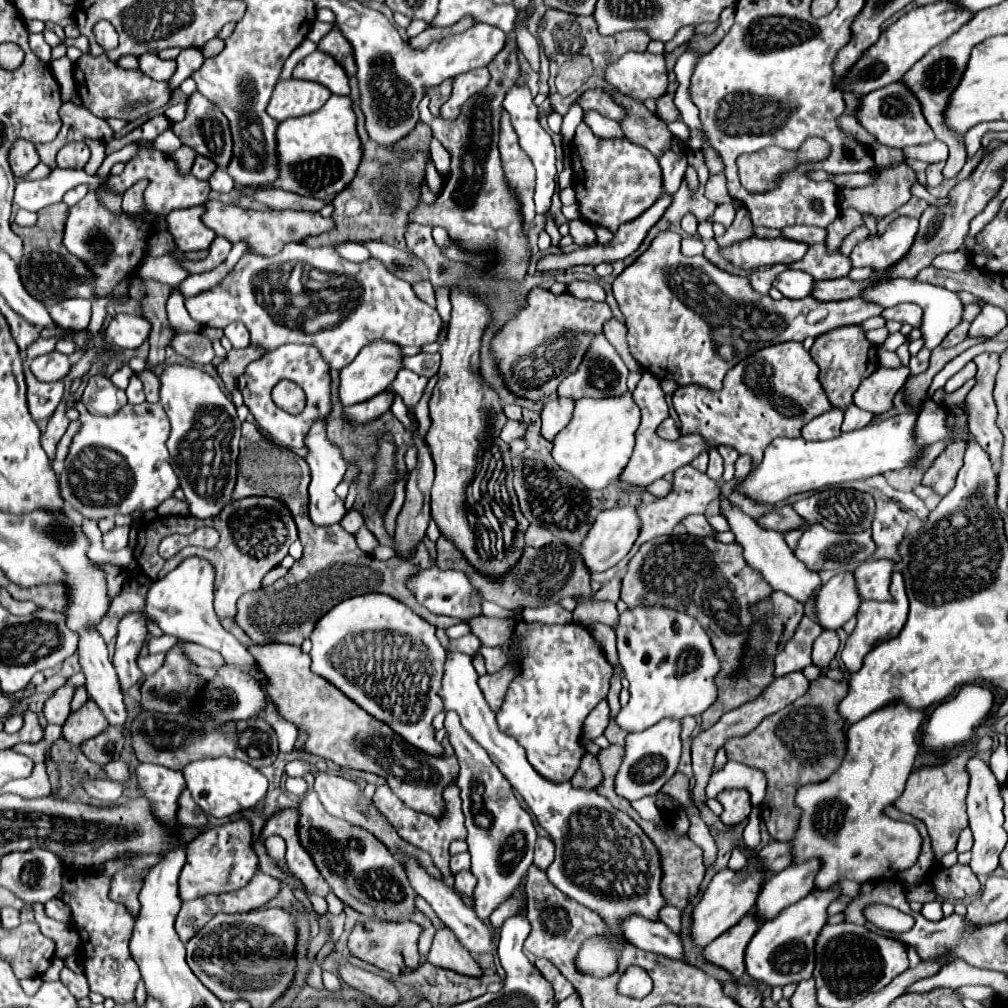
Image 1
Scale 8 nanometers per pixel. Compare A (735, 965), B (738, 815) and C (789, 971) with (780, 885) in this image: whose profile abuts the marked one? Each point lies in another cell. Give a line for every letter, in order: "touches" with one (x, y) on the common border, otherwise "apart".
A: touches (755, 917)
B: apart
C: touches (788, 906)

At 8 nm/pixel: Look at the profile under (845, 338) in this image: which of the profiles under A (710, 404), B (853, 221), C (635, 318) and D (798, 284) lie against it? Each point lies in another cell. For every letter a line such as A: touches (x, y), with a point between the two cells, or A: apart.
A: touches (818, 378)
B: apart
C: touches (837, 328)
D: apart

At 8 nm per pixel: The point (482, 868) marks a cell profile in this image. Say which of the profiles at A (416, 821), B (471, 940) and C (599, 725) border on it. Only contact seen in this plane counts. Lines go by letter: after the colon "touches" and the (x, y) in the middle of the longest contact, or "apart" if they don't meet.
A: touches (462, 811)
B: touches (479, 917)
C: apart

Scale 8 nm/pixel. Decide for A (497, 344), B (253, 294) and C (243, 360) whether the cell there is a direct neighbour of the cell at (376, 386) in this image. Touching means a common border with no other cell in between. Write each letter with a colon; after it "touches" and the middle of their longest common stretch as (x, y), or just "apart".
A: apart
B: touches (366, 346)
C: apart

